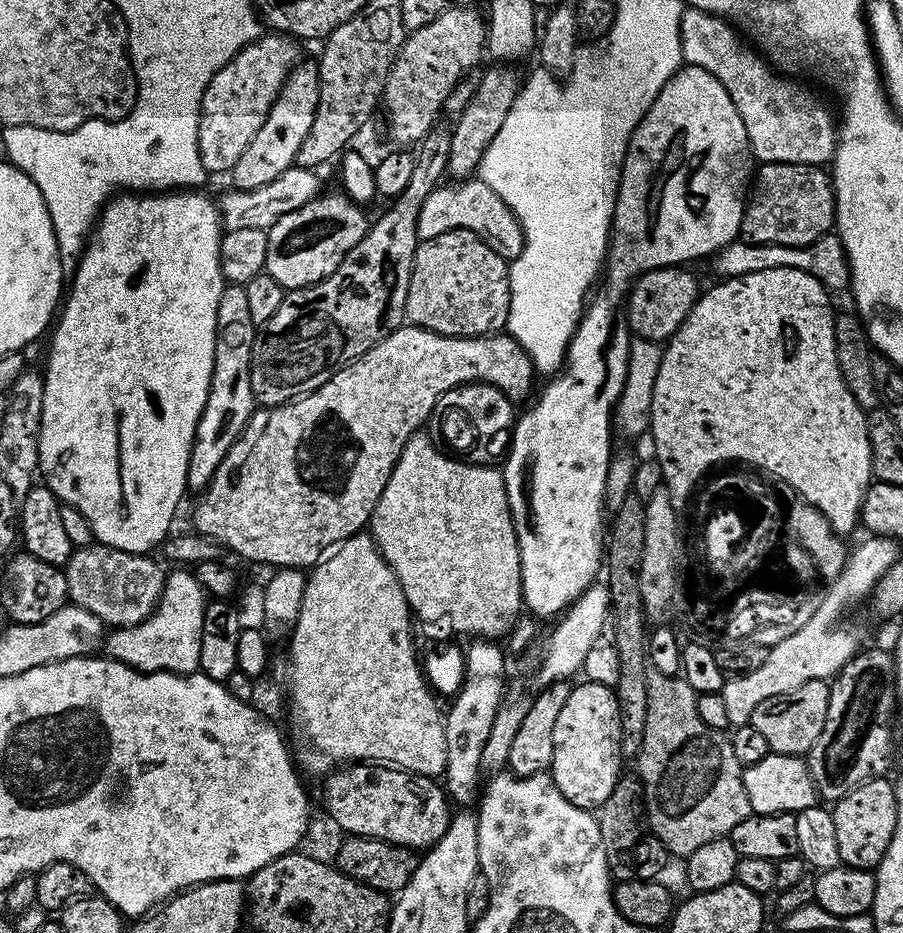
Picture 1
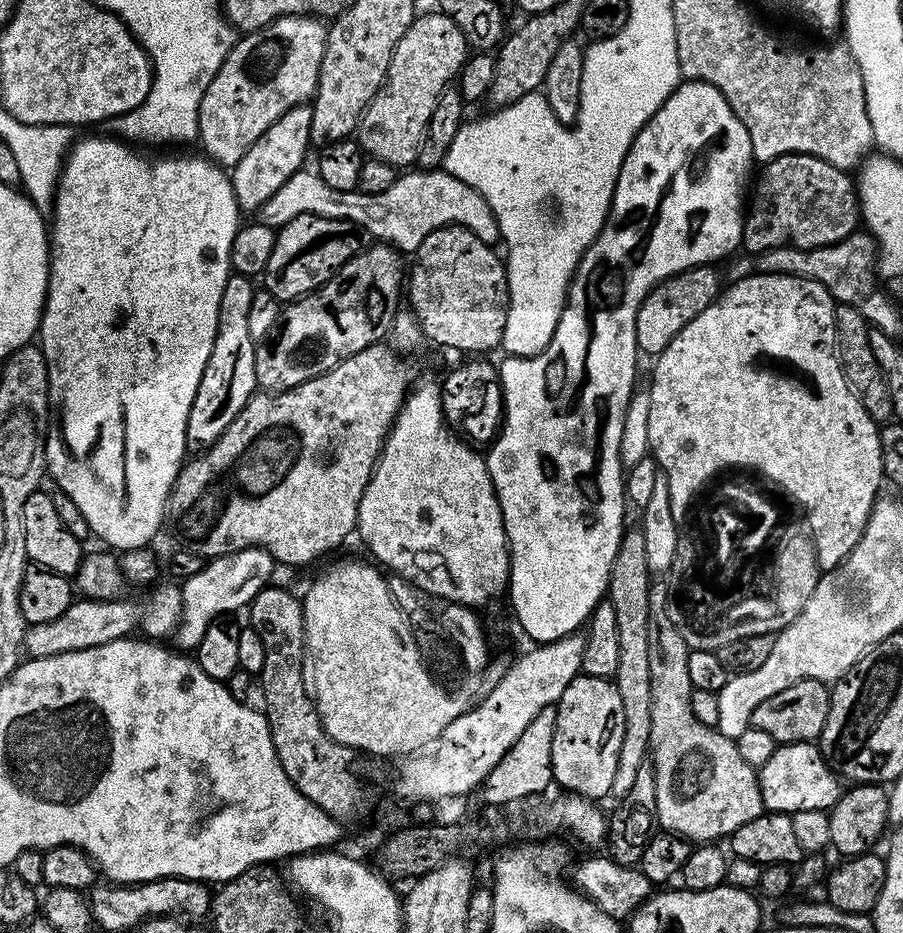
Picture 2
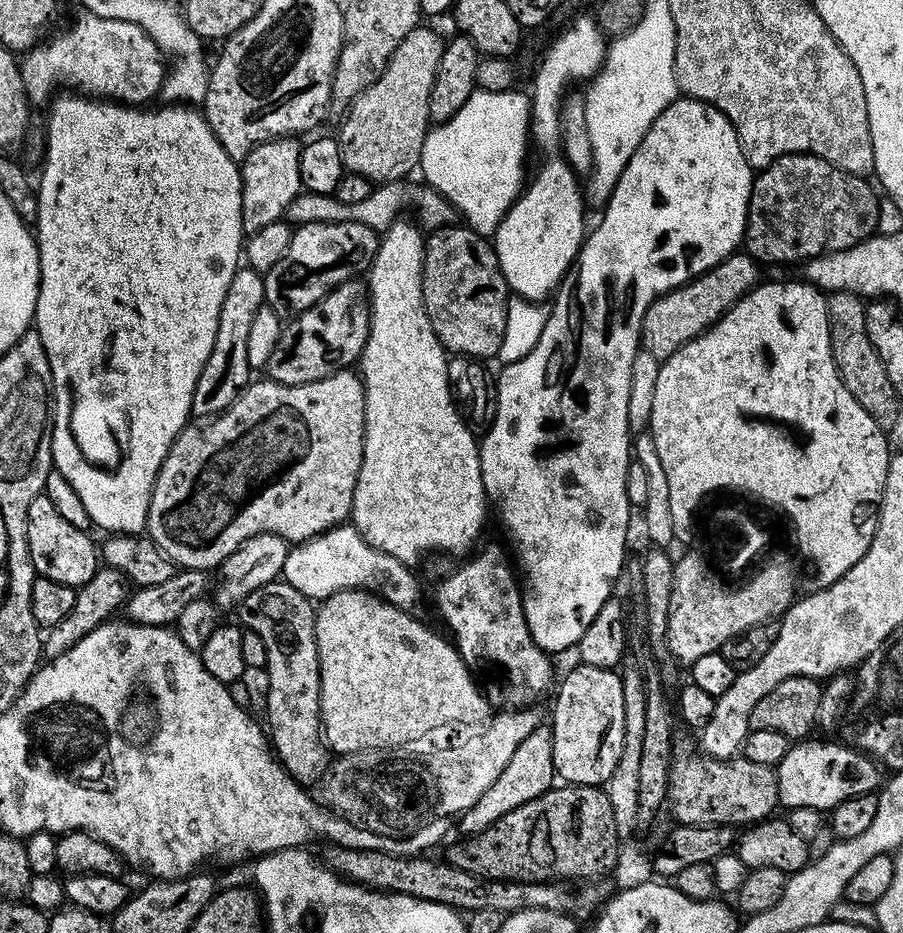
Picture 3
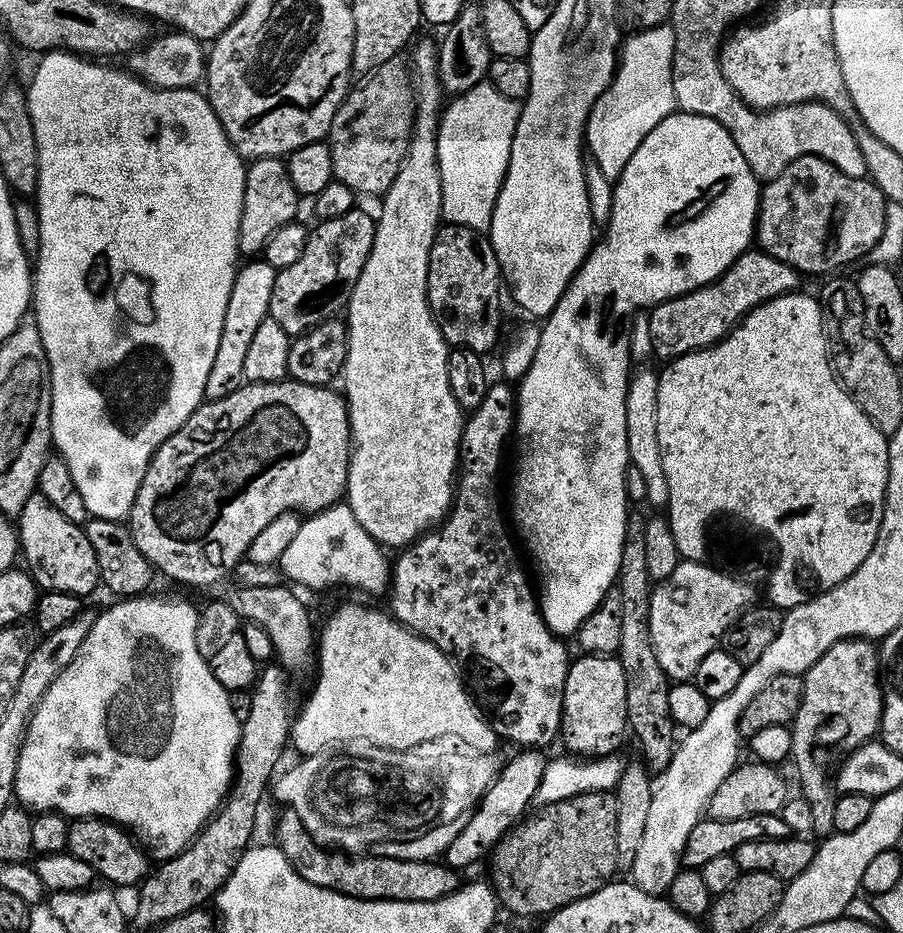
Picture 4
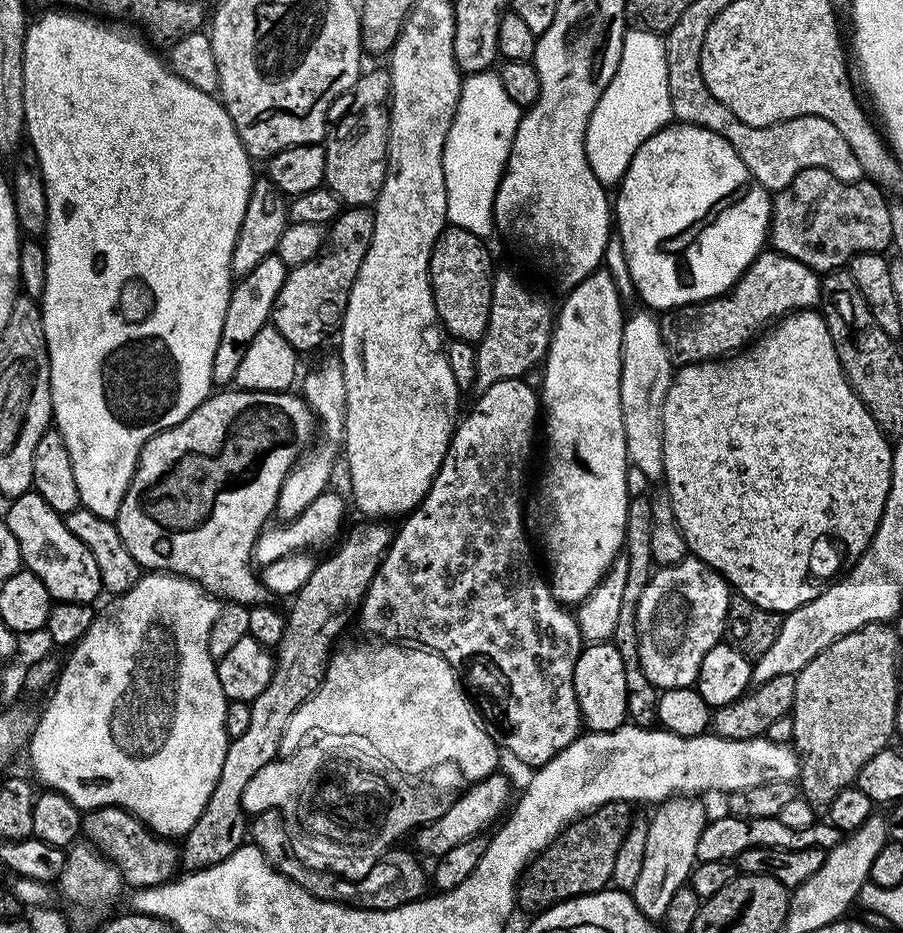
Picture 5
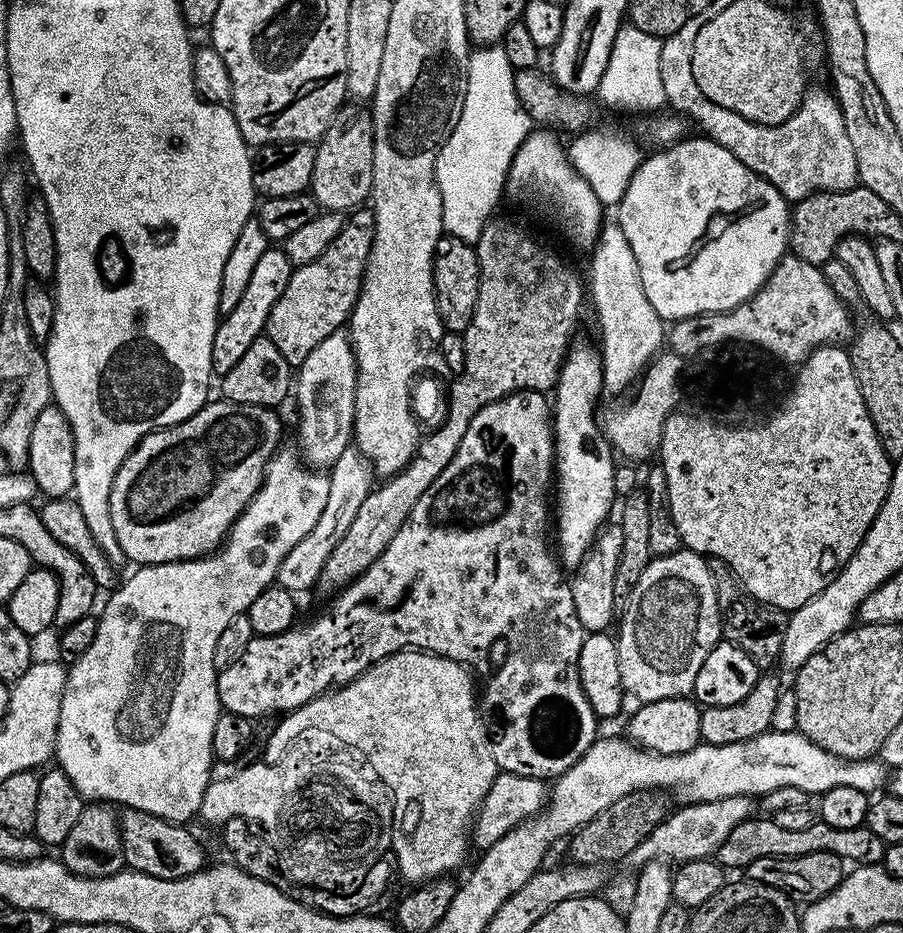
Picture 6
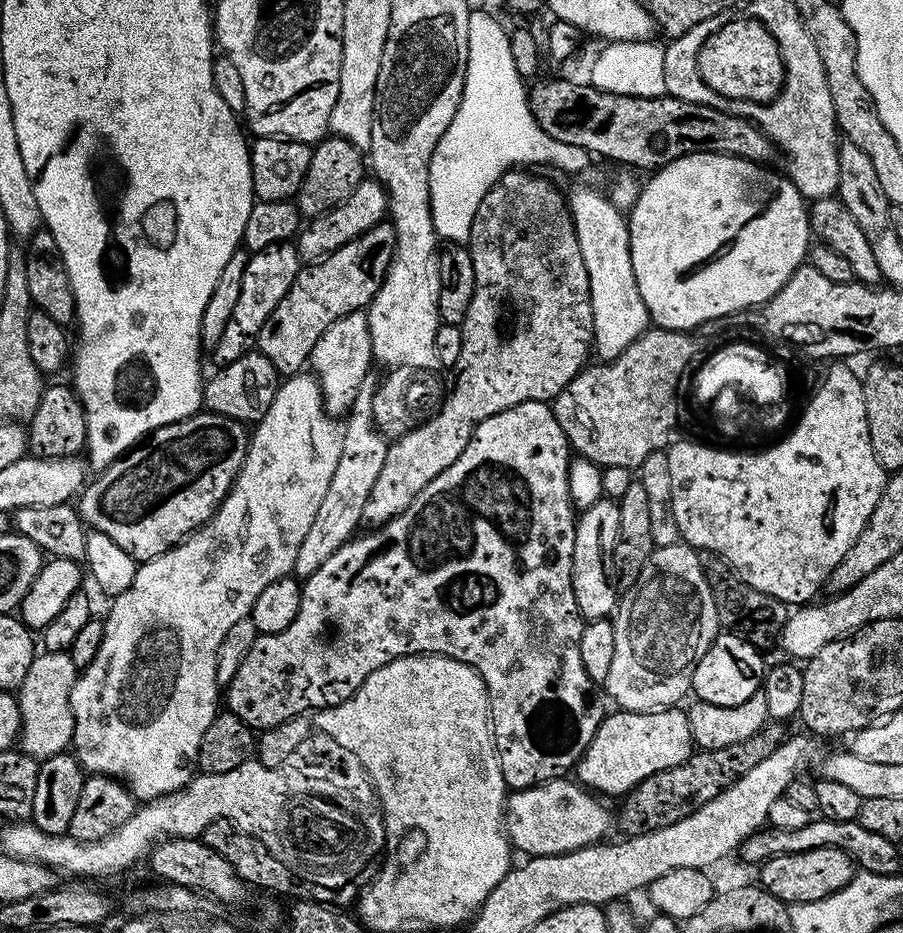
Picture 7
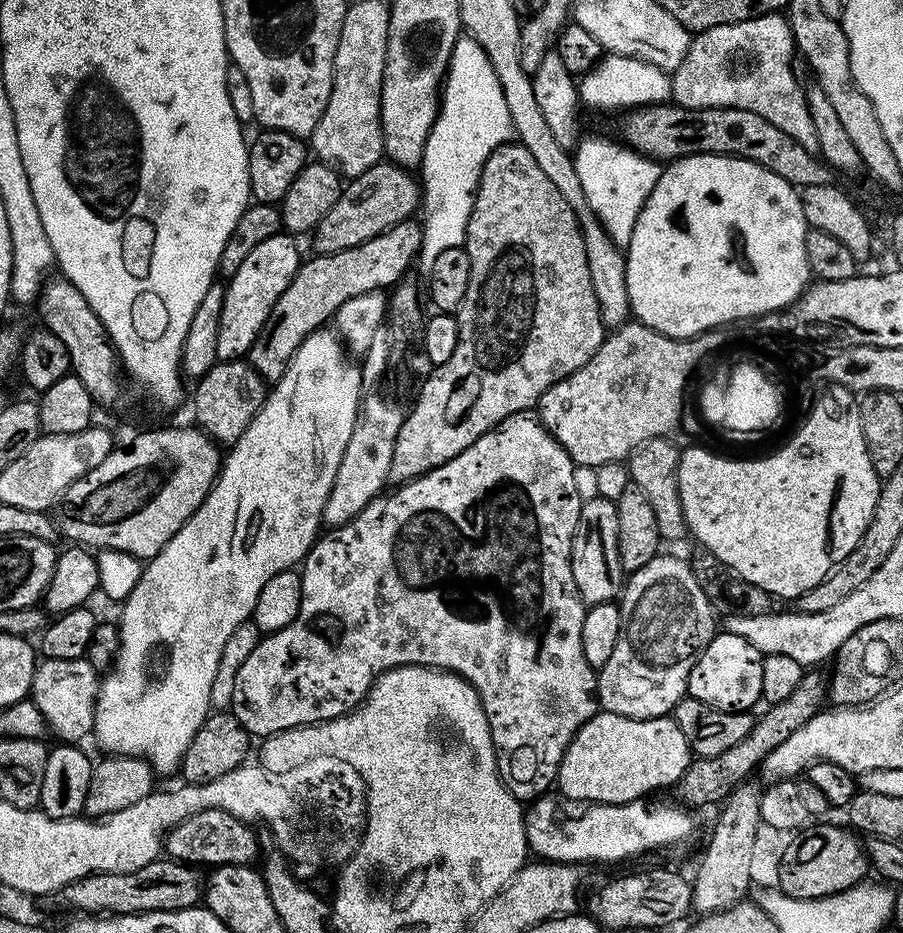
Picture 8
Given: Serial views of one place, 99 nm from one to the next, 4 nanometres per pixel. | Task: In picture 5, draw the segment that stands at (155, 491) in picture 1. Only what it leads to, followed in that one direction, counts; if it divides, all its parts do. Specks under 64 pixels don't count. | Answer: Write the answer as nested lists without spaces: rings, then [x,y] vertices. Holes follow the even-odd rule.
[[[48,10],[40,15],[44,16],[37,20],[35,17],[29,23],[24,47],[24,126],[27,139],[30,144],[32,140],[32,148],[36,151],[35,163],[44,180],[48,203],[48,231],[43,241],[46,286],[38,303],[50,362],[52,415],[55,431],[62,434],[66,450],[70,450],[70,462],[74,462],[74,479],[78,481],[81,505],[102,518],[115,521],[146,442],[154,438],[154,434],[181,424],[213,391],[214,350],[218,350],[222,338],[222,322],[234,287],[230,258],[250,198],[254,160],[242,146],[238,130],[234,130],[234,122],[230,122],[230,114],[219,99],[213,93],[190,86],[190,82],[173,72],[165,57],[163,60],[143,35],[135,36],[120,28],[124,26],[107,28],[103,19],[71,10]]]

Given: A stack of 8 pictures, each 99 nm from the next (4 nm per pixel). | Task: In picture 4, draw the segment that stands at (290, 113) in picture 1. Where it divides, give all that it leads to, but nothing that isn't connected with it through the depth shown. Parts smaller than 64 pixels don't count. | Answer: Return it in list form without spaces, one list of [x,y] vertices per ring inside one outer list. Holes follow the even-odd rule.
[[[267,156],[261,160],[251,161],[244,173],[242,218],[238,222],[239,255],[252,258],[263,253],[266,242],[270,242],[270,234],[274,234],[274,230],[282,230],[282,226],[297,219],[296,207],[300,203],[301,197],[294,190],[294,182],[290,182],[283,159]]]

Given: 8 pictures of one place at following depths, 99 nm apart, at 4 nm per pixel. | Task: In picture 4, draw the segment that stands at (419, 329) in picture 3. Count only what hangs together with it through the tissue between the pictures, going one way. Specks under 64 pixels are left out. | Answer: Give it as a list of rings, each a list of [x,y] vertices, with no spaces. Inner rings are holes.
[[[428,40],[415,41],[411,49],[410,72],[414,77],[414,99],[416,102],[416,121],[412,123],[412,140],[408,143],[408,153],[394,178],[394,182],[384,193],[380,204],[380,216],[375,217],[376,233],[374,234],[374,246],[370,250],[370,258],[366,258],[366,266],[362,266],[362,274],[358,274],[358,282],[352,291],[352,297],[346,305],[346,327],[348,329],[348,349],[344,359],[342,381],[342,395],[348,405],[348,425],[352,431],[352,456],[348,460],[348,486],[346,489],[346,503],[354,518],[376,539],[376,543],[387,546],[389,549],[403,549],[405,546],[417,540],[425,532],[431,532],[447,517],[448,509],[452,507],[454,499],[454,485],[458,480],[458,465],[460,463],[460,434],[464,431],[465,417],[462,415],[460,404],[454,398],[450,390],[450,378],[448,377],[448,354],[450,345],[444,339],[444,335],[438,330],[436,319],[432,317],[432,311],[428,305],[428,263],[430,262],[430,250],[436,237],[436,232],[442,226],[440,207],[442,206],[442,178],[438,170],[438,158],[436,157],[436,131],[440,125],[442,115],[442,89],[440,80],[436,76],[437,45]]]

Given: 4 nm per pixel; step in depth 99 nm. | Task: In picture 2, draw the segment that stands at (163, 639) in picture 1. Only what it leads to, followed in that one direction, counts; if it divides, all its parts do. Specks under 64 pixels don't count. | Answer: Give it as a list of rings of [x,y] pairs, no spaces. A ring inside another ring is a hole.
[[[252,547],[240,549],[237,552],[231,552],[225,556],[217,556],[209,559],[205,563],[204,569],[198,574],[187,577],[183,581],[180,593],[182,594],[182,602],[184,609],[180,615],[180,624],[174,633],[175,647],[180,650],[194,650],[202,642],[202,634],[206,634],[208,625],[213,620],[223,617],[225,614],[236,614],[241,610],[247,609],[251,605],[252,599],[258,595],[263,588],[269,587],[273,583],[272,575],[278,569],[278,563],[275,557],[265,548]]]

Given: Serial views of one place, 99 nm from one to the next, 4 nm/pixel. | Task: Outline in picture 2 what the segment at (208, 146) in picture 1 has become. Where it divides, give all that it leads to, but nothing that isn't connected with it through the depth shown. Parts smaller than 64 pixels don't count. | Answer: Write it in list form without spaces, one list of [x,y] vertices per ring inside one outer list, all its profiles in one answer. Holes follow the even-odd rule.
[[[279,16],[265,28],[241,35],[198,106],[198,144],[204,147],[203,155],[231,170],[286,110],[307,105],[316,94],[327,41],[325,21],[314,16]]]

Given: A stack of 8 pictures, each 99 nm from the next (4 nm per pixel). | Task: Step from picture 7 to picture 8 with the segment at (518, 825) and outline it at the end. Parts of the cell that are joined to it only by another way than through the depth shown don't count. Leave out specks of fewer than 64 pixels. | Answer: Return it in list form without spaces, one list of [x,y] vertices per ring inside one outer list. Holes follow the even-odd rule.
[[[546,794],[534,800],[534,808],[529,807],[525,813],[529,851],[537,859],[549,863],[579,865],[582,862],[628,860],[647,848],[668,848],[671,844],[680,844],[692,832],[689,813],[680,806],[667,808],[664,804],[656,804],[647,808],[644,802],[589,803],[583,811],[568,814],[566,806],[557,797],[551,796]]]

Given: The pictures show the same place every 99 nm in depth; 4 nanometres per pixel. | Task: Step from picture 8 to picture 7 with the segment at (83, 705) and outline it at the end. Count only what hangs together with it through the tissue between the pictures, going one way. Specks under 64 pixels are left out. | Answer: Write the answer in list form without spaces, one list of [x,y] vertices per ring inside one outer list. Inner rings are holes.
[[[45,652],[33,656],[30,670],[18,689],[20,702],[19,747],[38,762],[67,753],[74,734],[74,714],[70,694],[74,690],[78,670],[67,652]]]

